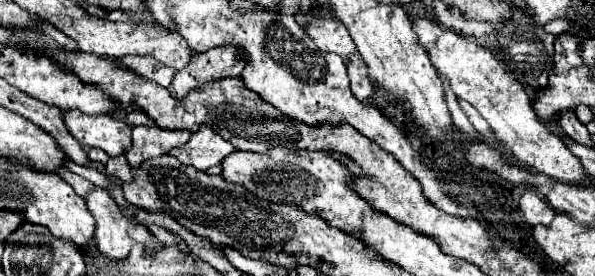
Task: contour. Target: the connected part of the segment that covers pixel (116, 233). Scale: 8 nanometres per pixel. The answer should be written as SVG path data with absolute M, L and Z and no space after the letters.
M95 188L93 192L89 192L87 206L89 206L89 212L93 214L93 218L97 220L97 228L95 228L95 244L97 244L97 250L99 250L101 254L109 256L111 260L125 260L125 258L129 256L131 248L133 248L137 242L143 244L145 254L151 254L151 252L155 252L155 250L161 246L161 242L159 242L145 226L139 226L139 224L135 224L135 222L131 222L131 220L127 220L127 218L123 216L123 212L119 210L119 206L115 206L115 202L113 202L113 198L109 196L107 190Z

